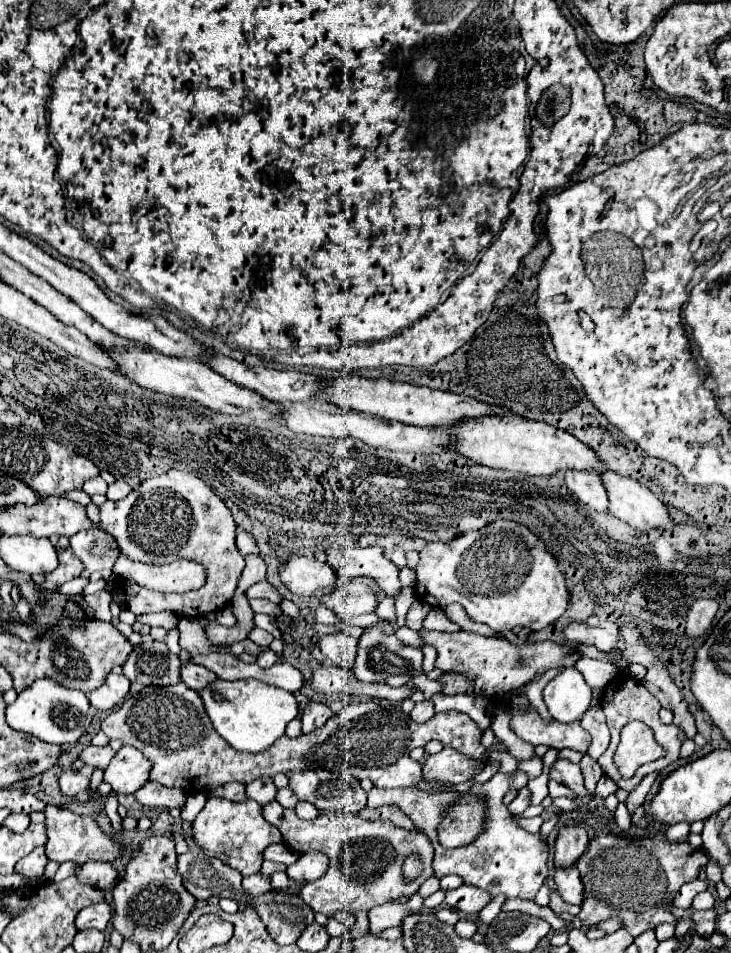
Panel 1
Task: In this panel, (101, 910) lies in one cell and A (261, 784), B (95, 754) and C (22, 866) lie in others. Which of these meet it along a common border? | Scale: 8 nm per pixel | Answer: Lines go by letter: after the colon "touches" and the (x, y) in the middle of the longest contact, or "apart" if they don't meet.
A: apart
B: apart
C: apart

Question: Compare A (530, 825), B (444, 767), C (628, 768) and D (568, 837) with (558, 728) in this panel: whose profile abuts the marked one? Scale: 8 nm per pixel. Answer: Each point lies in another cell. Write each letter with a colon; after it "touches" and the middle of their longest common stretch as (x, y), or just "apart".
A: apart
B: apart
C: apart
D: apart

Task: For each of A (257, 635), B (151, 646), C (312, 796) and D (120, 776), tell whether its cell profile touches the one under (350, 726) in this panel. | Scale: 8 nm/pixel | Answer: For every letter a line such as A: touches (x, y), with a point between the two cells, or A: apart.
A: apart
B: touches (162, 686)
C: touches (311, 768)
D: touches (144, 756)

